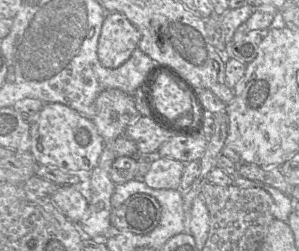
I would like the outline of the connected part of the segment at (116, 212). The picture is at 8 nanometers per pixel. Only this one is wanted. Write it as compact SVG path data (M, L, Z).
M134 194L120 206L112 208L110 223L114 232L139 235L151 232L161 218L161 205L152 196Z

